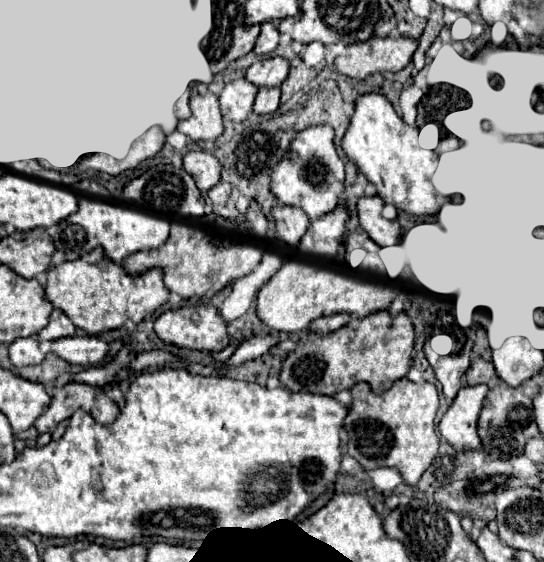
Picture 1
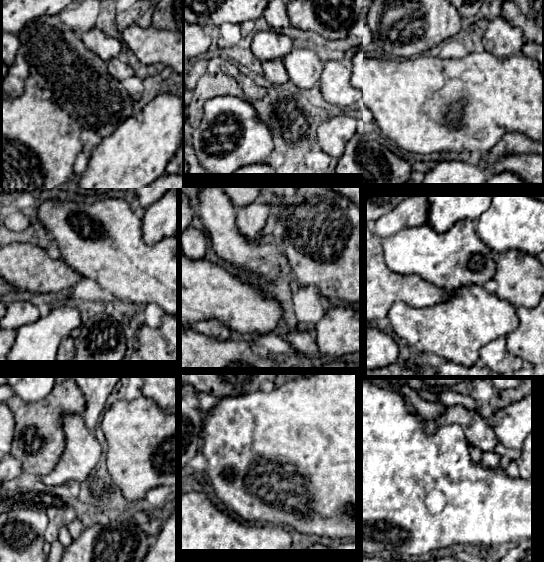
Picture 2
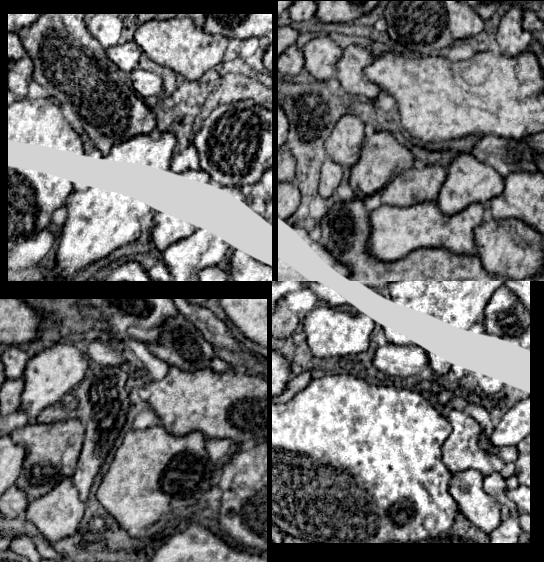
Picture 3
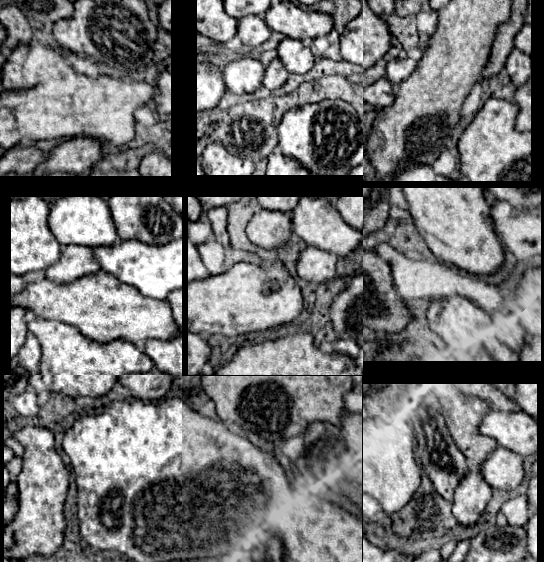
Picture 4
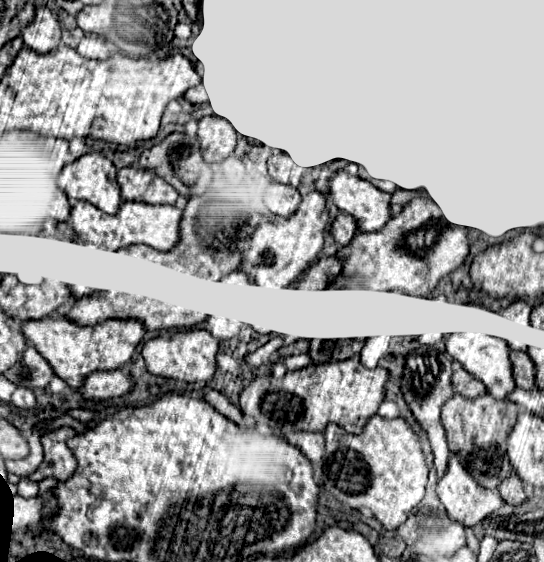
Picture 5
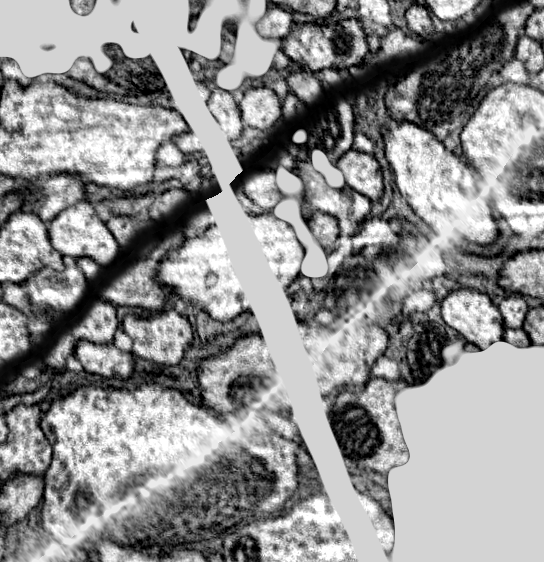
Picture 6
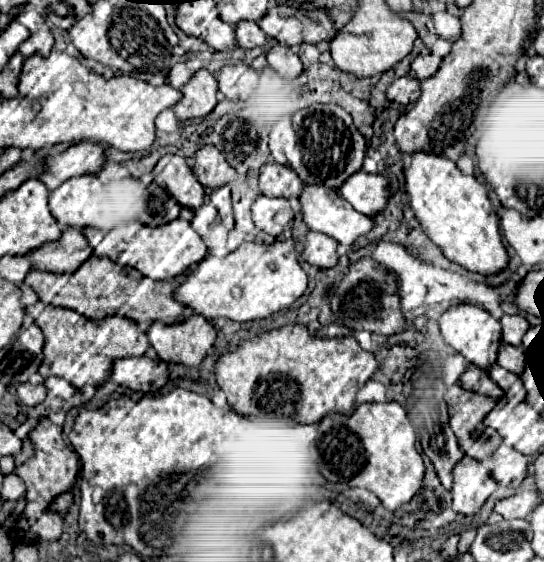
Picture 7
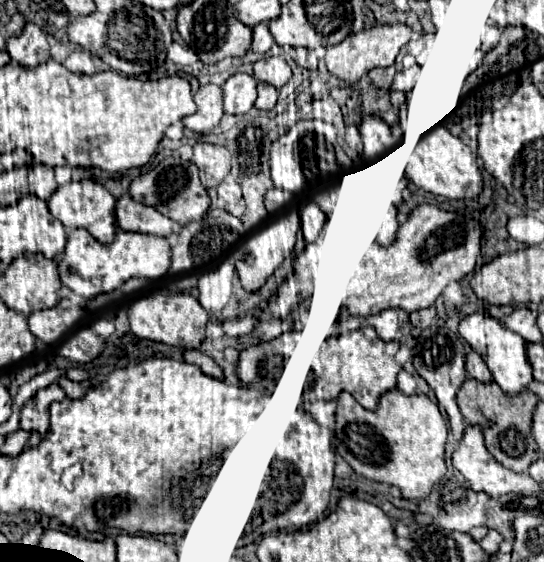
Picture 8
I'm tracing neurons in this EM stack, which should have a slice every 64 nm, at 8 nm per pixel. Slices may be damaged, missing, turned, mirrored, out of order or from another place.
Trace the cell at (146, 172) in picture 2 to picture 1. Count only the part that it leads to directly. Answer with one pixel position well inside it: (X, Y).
(409, 175)

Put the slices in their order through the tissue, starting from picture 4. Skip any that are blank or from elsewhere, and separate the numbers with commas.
4, 7, 6, 3, 5, 8, 2, 1

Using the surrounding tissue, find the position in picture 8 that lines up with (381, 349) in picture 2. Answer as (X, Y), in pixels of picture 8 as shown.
(147, 319)

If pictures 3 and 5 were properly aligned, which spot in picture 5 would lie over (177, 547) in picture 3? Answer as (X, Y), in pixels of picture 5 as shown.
(351, 546)

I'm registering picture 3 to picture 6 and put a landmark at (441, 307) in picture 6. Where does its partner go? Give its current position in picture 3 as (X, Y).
(89, 361)

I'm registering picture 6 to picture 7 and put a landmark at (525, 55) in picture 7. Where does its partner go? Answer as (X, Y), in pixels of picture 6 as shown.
(517, 35)

